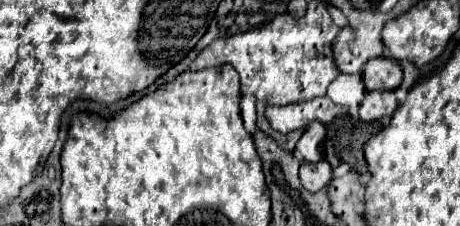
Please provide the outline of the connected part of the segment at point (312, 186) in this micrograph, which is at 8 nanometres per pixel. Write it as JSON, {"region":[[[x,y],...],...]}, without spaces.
{"region":[[[318,161],[316,165],[302,165],[300,167],[300,181],[304,185],[306,191],[316,193],[320,189],[324,189],[332,179],[332,167],[328,165],[328,161]]]}

